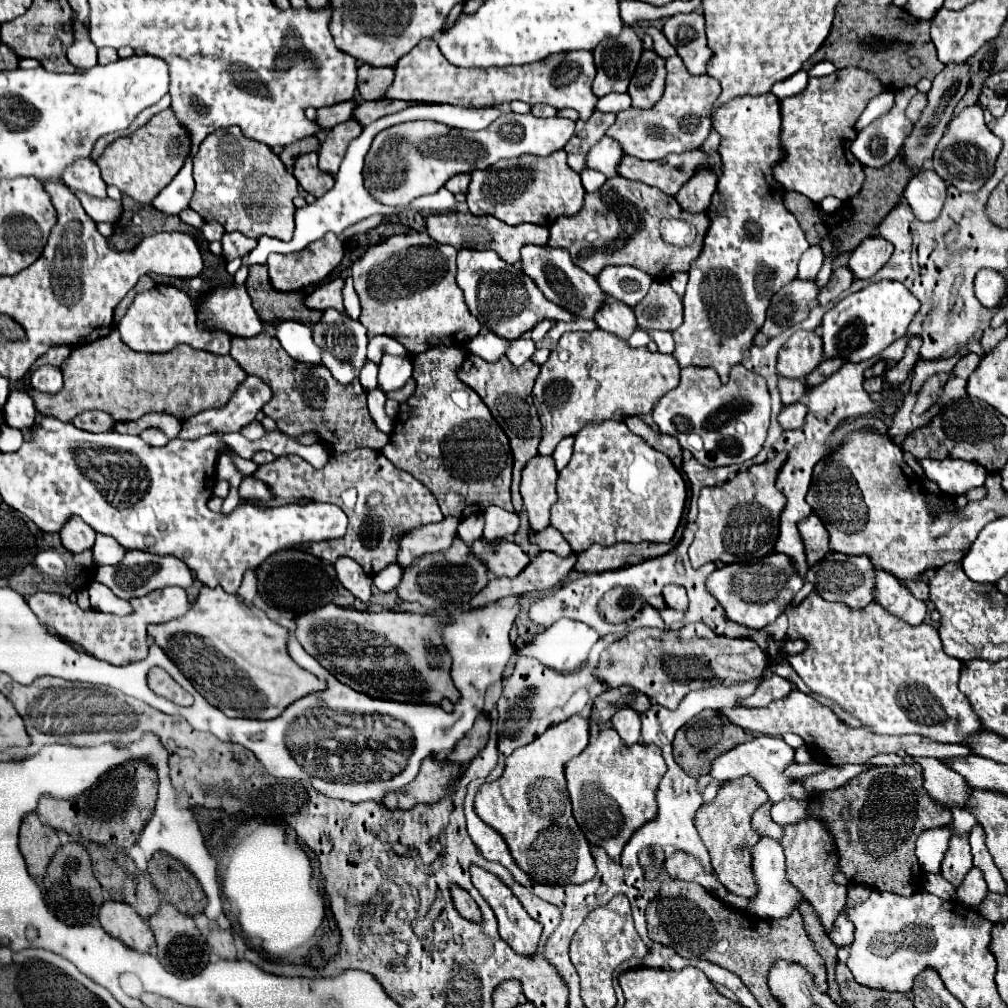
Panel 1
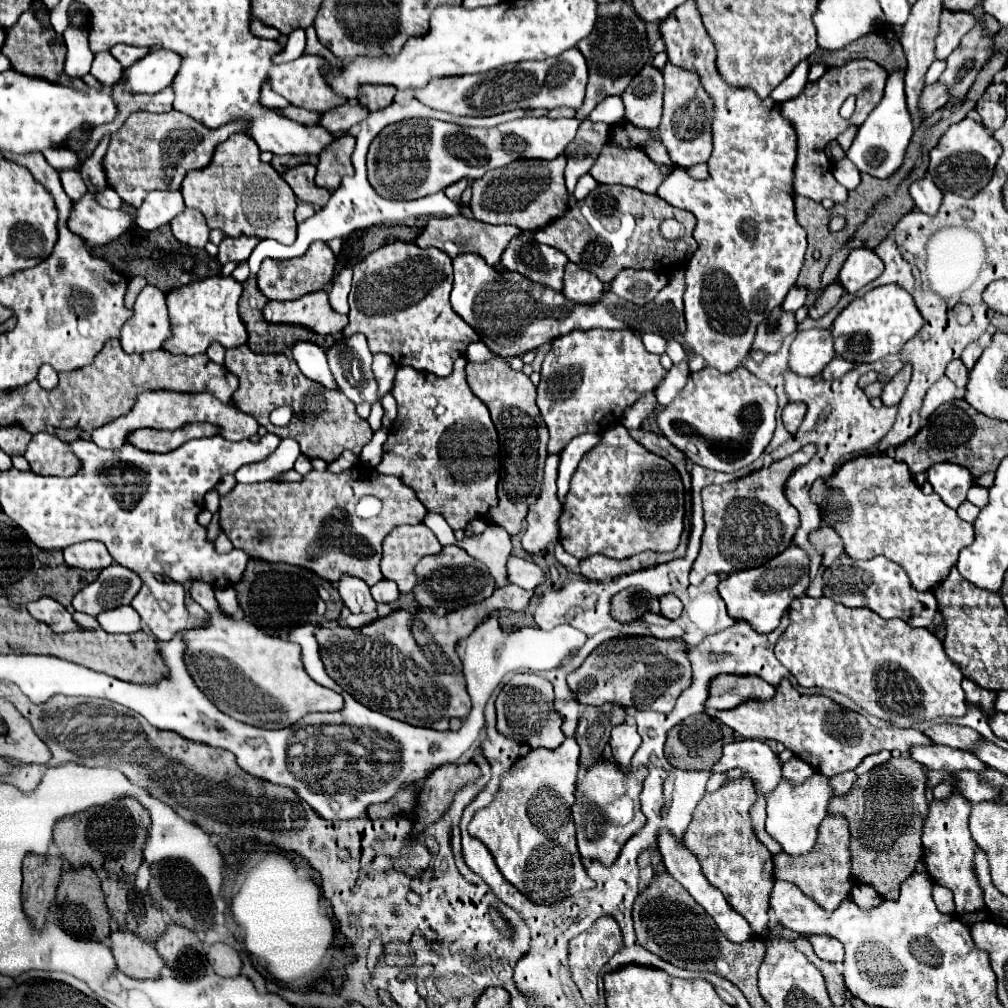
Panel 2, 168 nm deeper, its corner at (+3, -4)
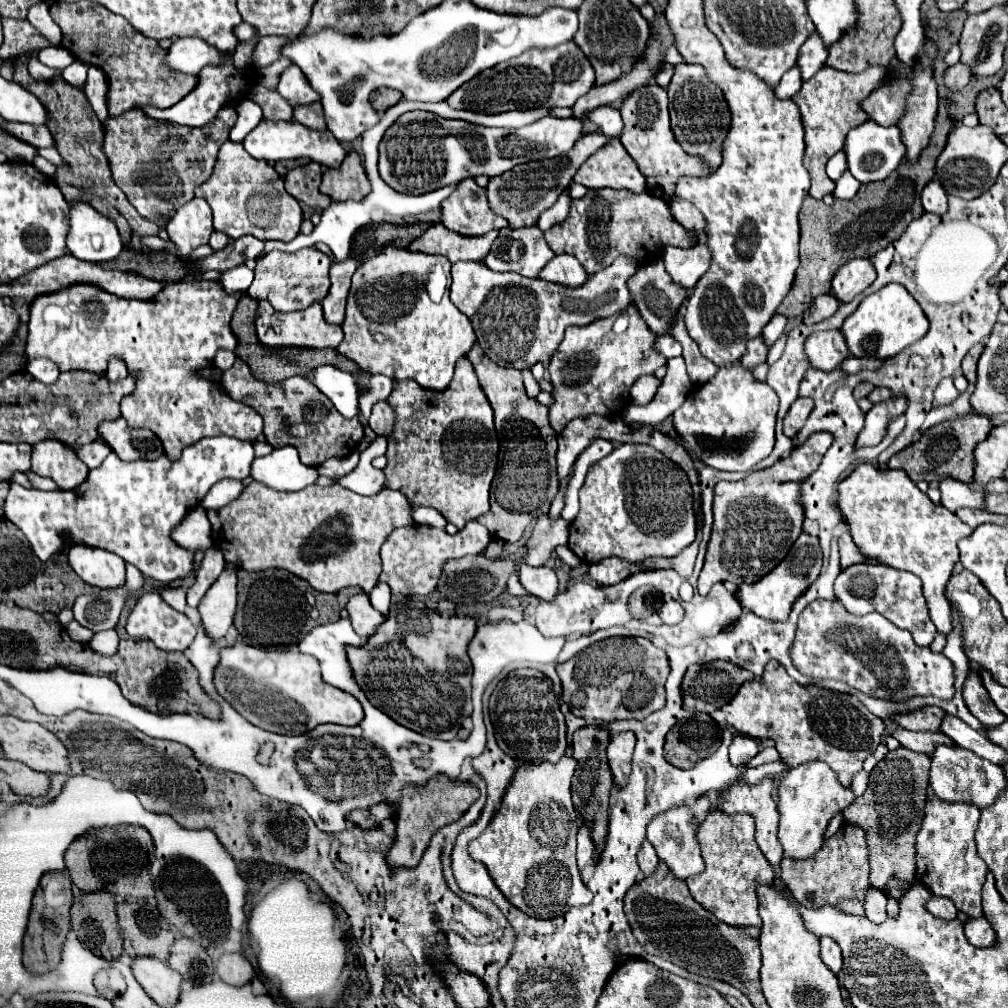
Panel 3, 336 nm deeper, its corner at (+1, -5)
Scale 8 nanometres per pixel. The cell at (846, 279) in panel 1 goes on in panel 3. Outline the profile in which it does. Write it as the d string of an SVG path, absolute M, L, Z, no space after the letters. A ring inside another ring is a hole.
M832 292L818 296L818 300L814 300L814 304L810 306L808 314L804 314L804 324L812 326L816 322L822 322L830 314L834 314L838 310L838 306L840 306L840 300Z

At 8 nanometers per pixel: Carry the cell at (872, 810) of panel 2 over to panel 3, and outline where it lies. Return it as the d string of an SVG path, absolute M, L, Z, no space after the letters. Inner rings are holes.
M898 748L886 754L870 772L870 784L860 798L842 810L848 824L858 824L866 832L870 884L886 890L890 878L910 882L916 878L916 834L924 818L929 786L930 756Z

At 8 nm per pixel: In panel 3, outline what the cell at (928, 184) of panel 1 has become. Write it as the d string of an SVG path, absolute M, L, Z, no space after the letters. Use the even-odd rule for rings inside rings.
M932 180L922 190L922 206L924 206L926 212L938 214L938 216L942 216L946 212L946 208L948 208L946 192L944 192L944 188L942 188L942 184L938 180Z

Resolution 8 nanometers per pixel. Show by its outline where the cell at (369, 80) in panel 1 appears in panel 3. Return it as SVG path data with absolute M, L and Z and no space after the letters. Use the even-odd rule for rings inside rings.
M380 88L380 90L376 90L376 92L370 96L370 104L372 104L374 110L384 112L384 110L388 110L390 106L394 106L400 98L402 98L402 94L400 94L398 90Z

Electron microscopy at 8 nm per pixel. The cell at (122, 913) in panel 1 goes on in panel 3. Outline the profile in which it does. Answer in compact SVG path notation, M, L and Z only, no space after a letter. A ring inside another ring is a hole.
M136 956L132 958L132 972L138 984L154 1002L162 1006L176 1004L182 976L174 972L166 962L156 960L154 956Z

